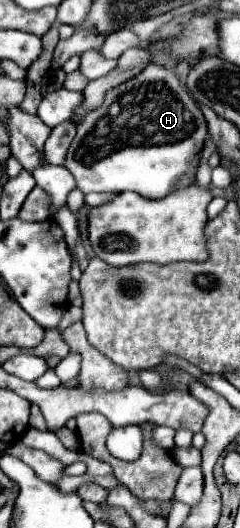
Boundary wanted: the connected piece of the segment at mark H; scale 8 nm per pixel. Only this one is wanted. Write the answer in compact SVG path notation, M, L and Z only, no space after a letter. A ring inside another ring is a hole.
M151 63L135 79L109 89L103 103L81 117L63 167L71 171L83 193L135 191L147 199L163 199L181 177L197 173L199 153L207 137L207 121L177 75L163 65ZM125 141L153 143L125 147Z

